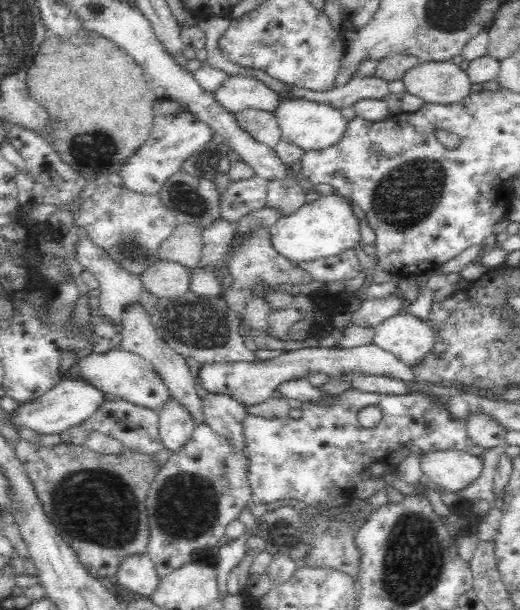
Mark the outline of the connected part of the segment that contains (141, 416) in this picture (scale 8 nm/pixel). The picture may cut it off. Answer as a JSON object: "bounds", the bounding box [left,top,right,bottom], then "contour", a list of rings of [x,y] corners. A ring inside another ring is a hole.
{"bounds":[59,400,163,455],"contour":[[[106,400],[103,406],[98,408],[97,413],[91,415],[85,422],[80,423],[80,426],[69,427],[59,435],[61,441],[66,444],[82,445],[84,437],[90,431],[99,431],[110,437],[118,438],[123,445],[132,451],[142,451],[148,455],[155,454],[163,448],[163,441],[159,434],[159,412],[126,400]]]}

